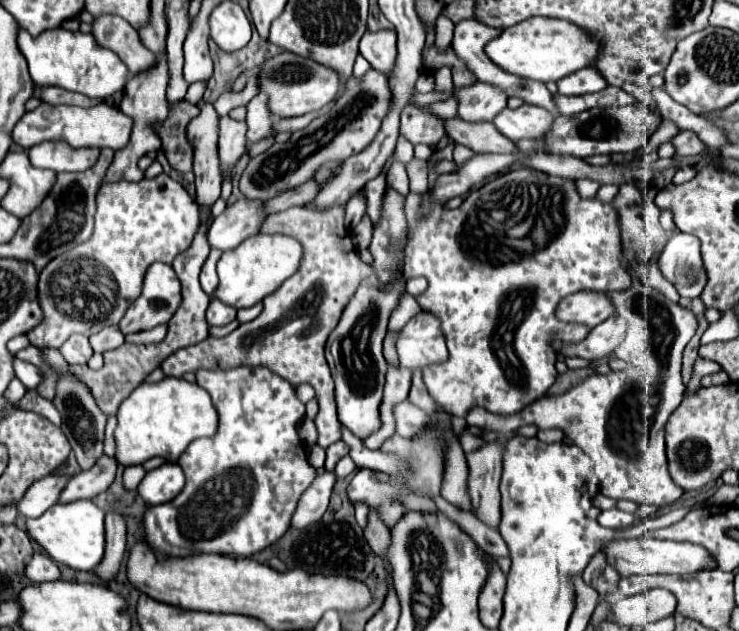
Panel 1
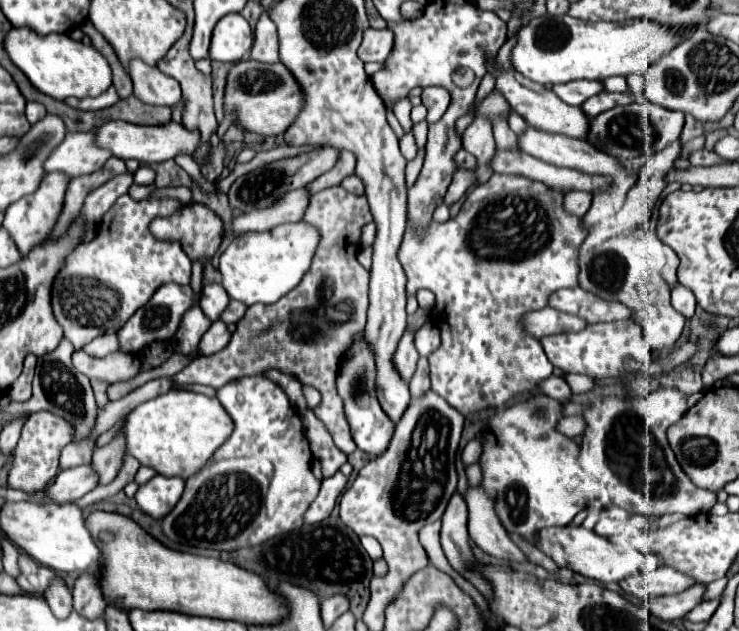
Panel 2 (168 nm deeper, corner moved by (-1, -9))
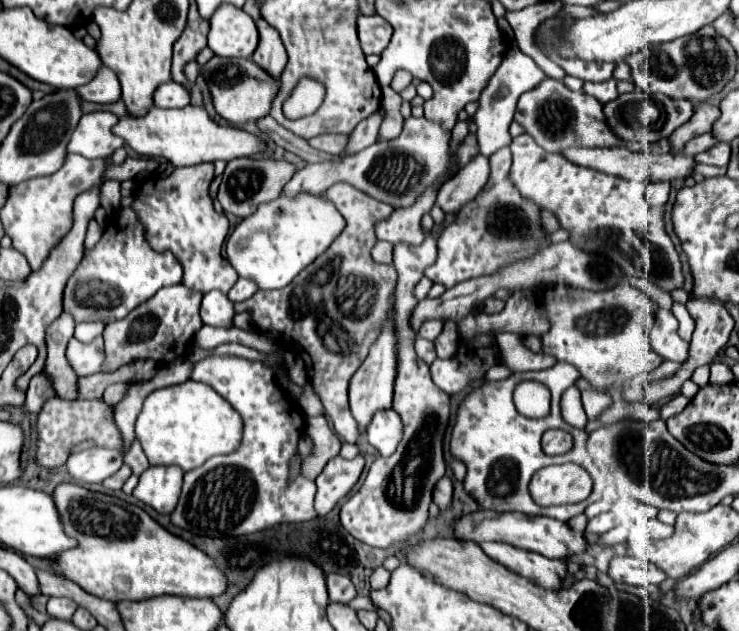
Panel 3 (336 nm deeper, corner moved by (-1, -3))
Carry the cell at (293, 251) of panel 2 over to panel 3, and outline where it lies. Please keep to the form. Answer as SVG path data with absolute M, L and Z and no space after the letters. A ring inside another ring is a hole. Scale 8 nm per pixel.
M323 194L285 196L261 204L257 212L243 218L227 240L227 258L239 276L253 280L259 290L285 288L343 232L341 212Z

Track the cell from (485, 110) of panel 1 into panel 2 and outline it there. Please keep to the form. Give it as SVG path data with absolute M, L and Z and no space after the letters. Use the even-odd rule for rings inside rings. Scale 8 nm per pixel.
M481 116L473 118L471 126L463 134L463 148L477 158L477 168L475 168L477 170L477 182L487 182L491 178L491 168L487 166L487 162L491 162L491 156L495 152L495 140L493 140L493 134L491 134L491 122L487 122L487 118L481 118Z

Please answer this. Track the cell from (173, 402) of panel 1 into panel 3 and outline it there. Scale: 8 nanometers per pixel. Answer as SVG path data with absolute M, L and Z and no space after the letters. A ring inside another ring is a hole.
M195 380L159 388L147 396L137 418L135 434L151 466L179 466L185 472L197 468L211 456L231 454L243 436L241 416L211 386Z

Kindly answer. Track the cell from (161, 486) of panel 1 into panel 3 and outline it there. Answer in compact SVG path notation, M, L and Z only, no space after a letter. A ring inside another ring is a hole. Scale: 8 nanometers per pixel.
M149 466L133 490L133 496L159 514L171 514L181 492L183 470L179 466Z

